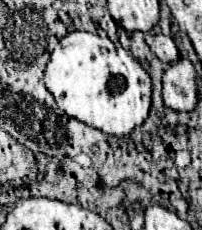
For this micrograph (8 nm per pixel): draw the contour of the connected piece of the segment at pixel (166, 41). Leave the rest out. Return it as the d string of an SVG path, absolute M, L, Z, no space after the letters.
M155 35L151 43L151 51L163 61L163 63L173 63L179 59L179 51L175 47L175 41L169 35Z

